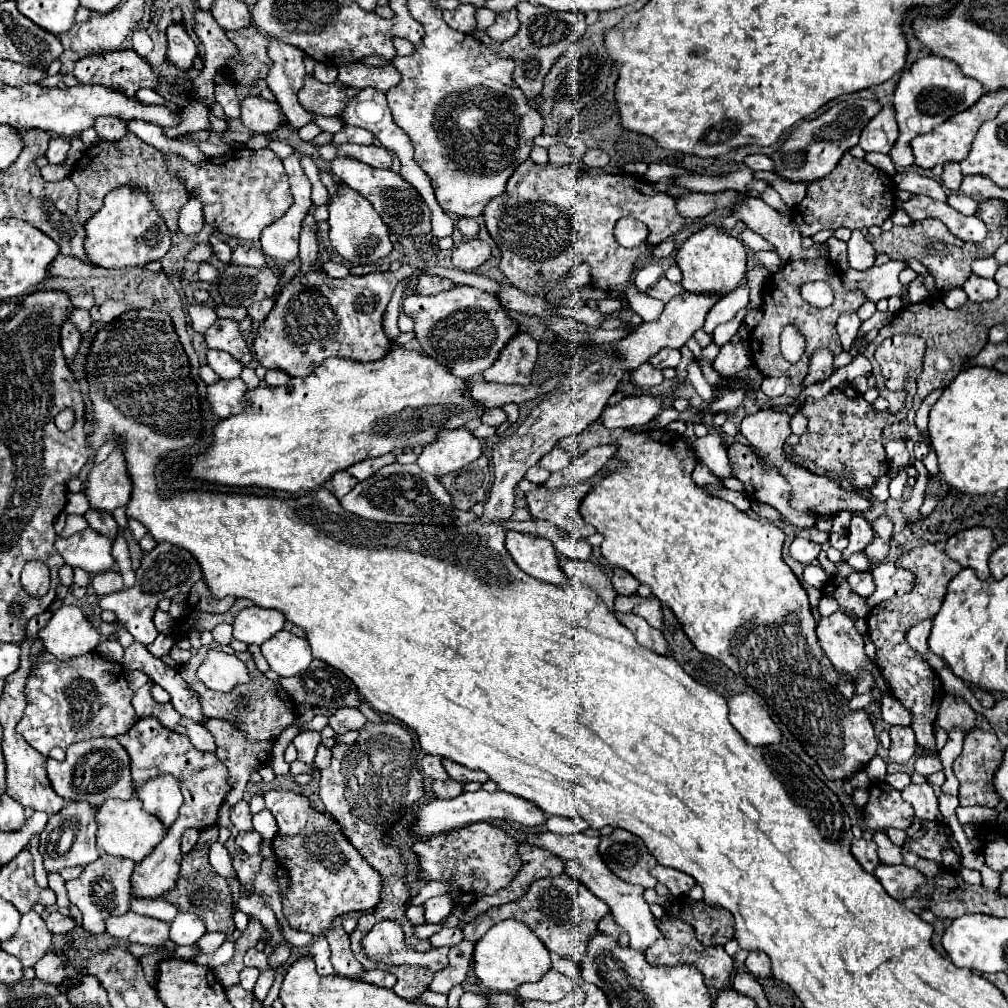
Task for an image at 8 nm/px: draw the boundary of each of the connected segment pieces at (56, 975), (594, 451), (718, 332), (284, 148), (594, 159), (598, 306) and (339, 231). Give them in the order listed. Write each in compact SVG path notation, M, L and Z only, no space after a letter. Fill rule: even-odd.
M58 950L46 952L46 954L34 964L36 976L38 976L40 980L44 980L44 982L50 982L50 984L62 984L66 962L68 962L68 960L66 960Z
M618 444L590 448L582 456L574 458L563 470L552 472L544 484L548 488L558 488L558 486L568 486L574 480L582 482L582 480L594 476L606 464L606 460L616 454L616 450L618 450Z
M740 310L732 322L720 324L720 326L714 330L712 340L714 340L718 346L724 346L726 342L730 342L730 340L734 338L734 334L736 334L738 326L740 326L740 324L742 324L742 320L744 320L744 314L746 314L746 312L744 312L744 310Z
M271 140L267 148L272 150L281 160L286 158L286 156L290 156L290 154L292 154L292 150L294 150L290 144L275 140Z
M586 150L586 154L584 154L584 164L586 164L586 166L596 166L596 168L600 168L600 166L606 166L606 164L608 164L608 158L606 158L606 154L604 154L602 150Z
M625 297L622 299L605 298L603 300L588 301L588 308L594 308L594 310L600 310L602 314L612 314L616 312L624 303L627 303Z
M340 184L336 196L330 196L330 198L332 198L328 202L330 242L332 242L332 248L344 260L348 260L350 264L372 264L392 252L388 226L382 222L378 212L372 208L372 204L364 196L360 196L346 184Z

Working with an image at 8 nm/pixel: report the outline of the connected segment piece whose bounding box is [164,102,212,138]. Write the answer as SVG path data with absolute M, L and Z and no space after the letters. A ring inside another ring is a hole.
M190 102L186 108L182 108L180 118L182 118L182 122L176 128L164 128L168 138L178 138L180 134L198 132L198 130L212 132L212 126L208 120L208 108L200 102Z

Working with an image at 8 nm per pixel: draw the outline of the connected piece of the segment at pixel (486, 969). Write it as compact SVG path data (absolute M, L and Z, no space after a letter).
M498 922L474 950L474 974L490 992L514 992L524 982L538 982L552 968L550 952L544 942L522 926L522 922Z

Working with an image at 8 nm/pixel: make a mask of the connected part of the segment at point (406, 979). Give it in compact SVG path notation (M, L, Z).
M388 966L390 972L396 974L398 982L394 992L406 1000L414 1000L422 990L426 990L434 978L434 972L422 966Z

